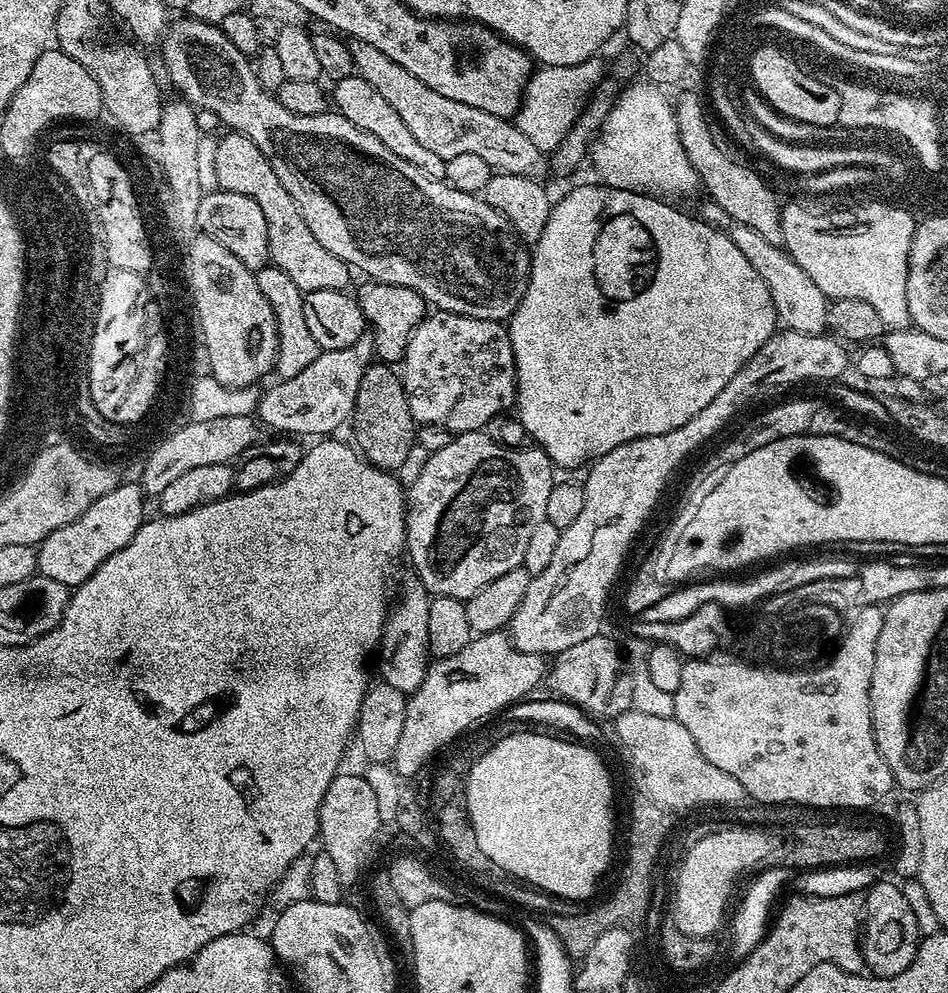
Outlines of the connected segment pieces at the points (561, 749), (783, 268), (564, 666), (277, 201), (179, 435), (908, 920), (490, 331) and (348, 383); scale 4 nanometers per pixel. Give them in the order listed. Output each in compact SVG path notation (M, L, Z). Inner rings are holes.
M520 730L509 736L497 739L487 752L476 762L476 772L472 772L472 820L476 820L476 832L480 832L480 844L484 844L484 852L492 856L492 860L500 860L504 868L512 868L512 872L520 872L520 876L528 876L533 889L540 890L564 868L564 896L568 900L584 900L596 888L600 875L608 868L612 860L612 780L608 777L608 768L600 761L596 752L591 752L584 742L573 742L556 734L543 736L540 730Z
M705 199L703 203L700 212L698 211L699 219L705 224L711 224L713 228L726 230L734 246L738 246L738 250L746 254L746 262L750 262L750 266L758 270L758 278L762 278L762 282L766 282L766 290L770 290L777 321L789 332L821 335L828 327L830 301L826 294L822 294L822 290L818 290L818 286L814 286L810 274L806 274L806 270L802 270L802 266L798 266L798 262L794 262L794 258L781 245L766 242L766 238L762 238L758 230L735 223L730 214L726 214L726 210L722 210L722 206L718 206L713 200Z
M607 634L586 638L586 642L570 646L570 650L555 653L546 668L547 684L553 697L566 700L596 718L615 718L632 708L634 681L626 667L625 653Z
M231 130L223 133L224 137L216 140L214 169L219 187L225 192L246 194L246 198L254 198L266 218L266 234L270 242L270 260L275 267L280 268L290 277L290 282L298 286L302 293L314 290L344 290L349 286L349 265L342 258L330 254L314 234L310 234L310 226L306 226L306 218L296 209L294 198L278 182L278 174L274 174L274 166L254 146L250 138Z
M252 416L244 417L220 417L214 418L208 422L191 421L185 422L182 430L178 430L172 435L172 440L168 440L156 455L152 456L151 464L148 464L148 470L142 479L142 487L149 497L159 497L162 490L166 490L166 486L170 486L170 482L174 482L174 478L186 474L186 470L195 470L197 466L210 466L211 464L232 464L239 461L243 457L246 449L257 439L256 428L252 425L254 422Z
M881 878L865 891L862 898L862 924L864 927L861 952L865 967L878 977L896 977L910 966L916 956L920 935L916 917L905 900L900 886Z
M433 311L431 314L425 315L423 322L410 334L402 361L402 379L406 402L410 406L410 414L416 420L417 425L433 424L436 428L445 428L448 434L478 432L487 429L489 427L487 424L499 412L504 412L507 408L511 409L516 403L516 363L514 362L514 346L510 342L508 329L498 320L479 320L462 314L454 314L453 312Z
M370 330L364 331L358 336L358 340L352 342L350 346L342 347L339 350L322 350L314 360L310 362L306 369L296 374L294 378L280 380L276 385L270 387L259 395L257 417L270 428L278 431L275 433L288 436L312 436L311 438L322 438L331 435L343 423L344 425L351 419L353 408L356 405L358 386L361 385L362 376L369 366L375 361L373 350L373 334Z

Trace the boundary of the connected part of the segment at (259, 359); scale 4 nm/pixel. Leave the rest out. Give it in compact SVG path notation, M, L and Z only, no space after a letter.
M203 234L188 241L183 260L189 284L200 288L199 309L195 310L194 316L203 320L216 374L225 383L259 385L259 380L267 372L271 373L276 363L278 330L272 307L262 290L258 290L256 273L242 266L222 242L214 242L214 238Z

